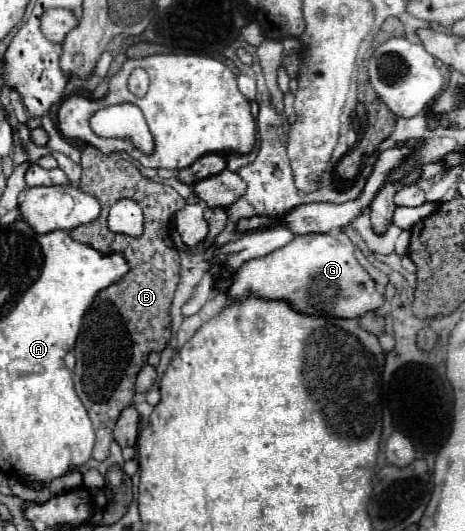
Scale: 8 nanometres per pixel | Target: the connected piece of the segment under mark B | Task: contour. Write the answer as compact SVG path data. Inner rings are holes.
M85 145L81 151L81 185L79 189L97 197L101 203L99 219L79 225L69 231L71 239L85 243L103 255L121 253L129 263L129 275L125 279L99 291L83 317L83 329L75 343L77 365L73 371L75 391L89 411L93 429L97 435L93 459L103 461L109 455L113 441L113 427L125 407L131 405L135 395L135 377L147 363L151 351L161 353L171 341L171 301L179 281L179 253L169 237L171 217L185 207L175 189L163 183L145 179L127 159L117 155L103 155L99 149ZM115 197L127 197L139 203L145 215L145 231L139 239L127 235L115 235L107 227L107 211L115 203Z

